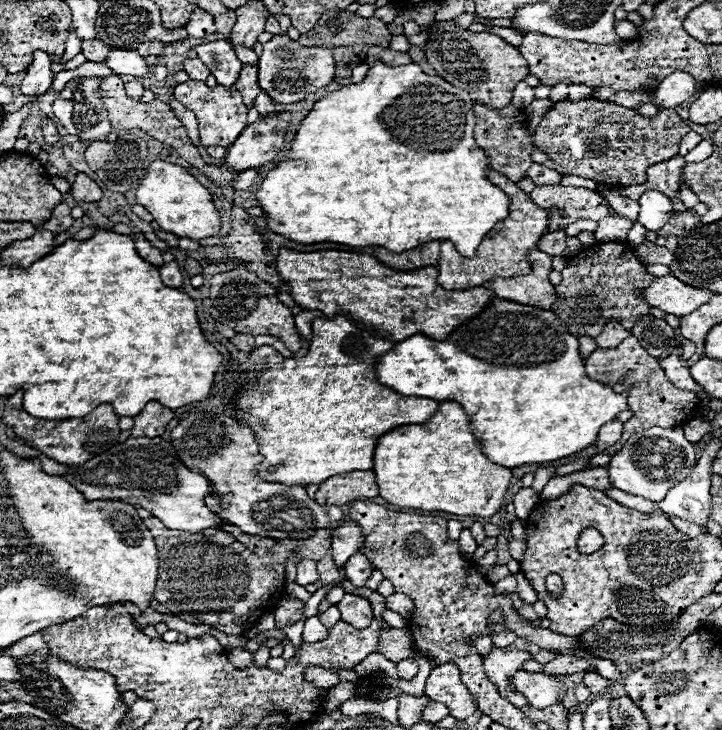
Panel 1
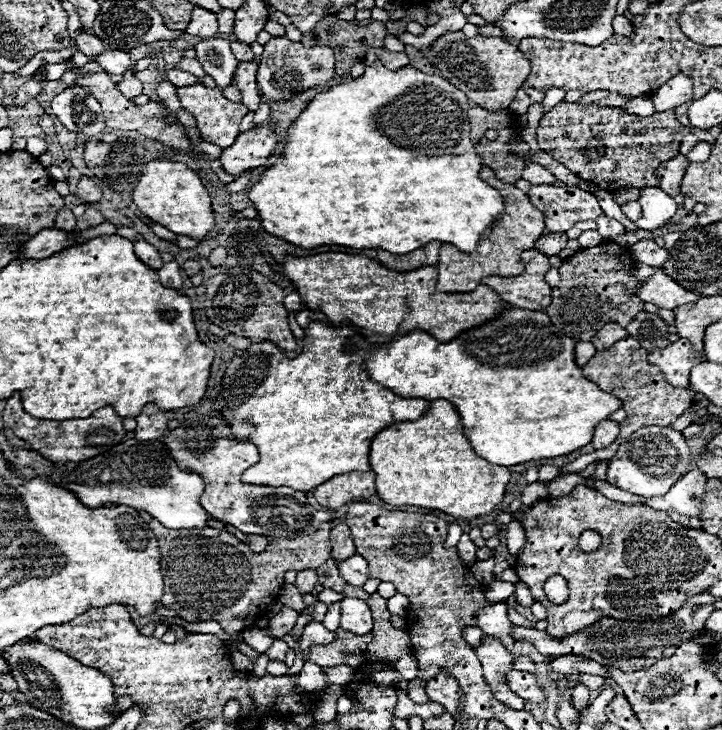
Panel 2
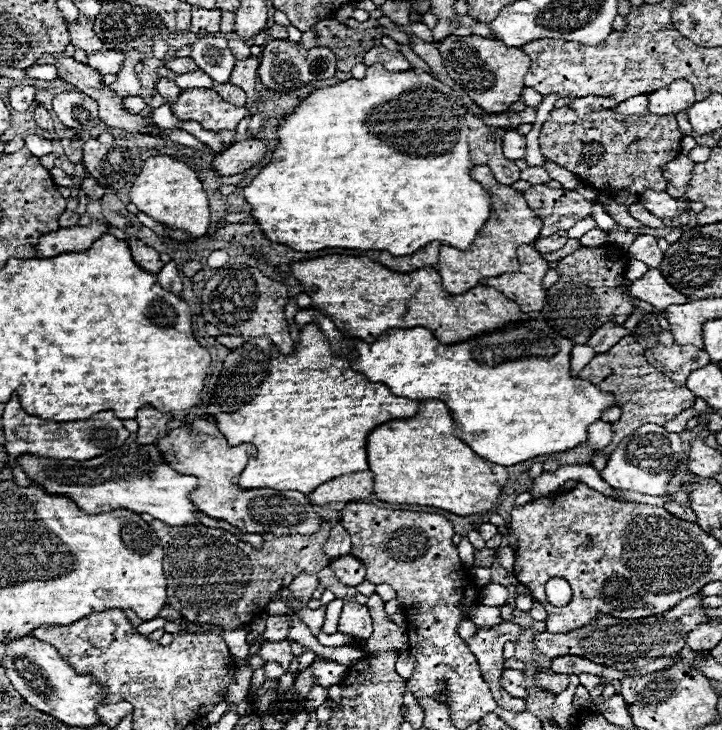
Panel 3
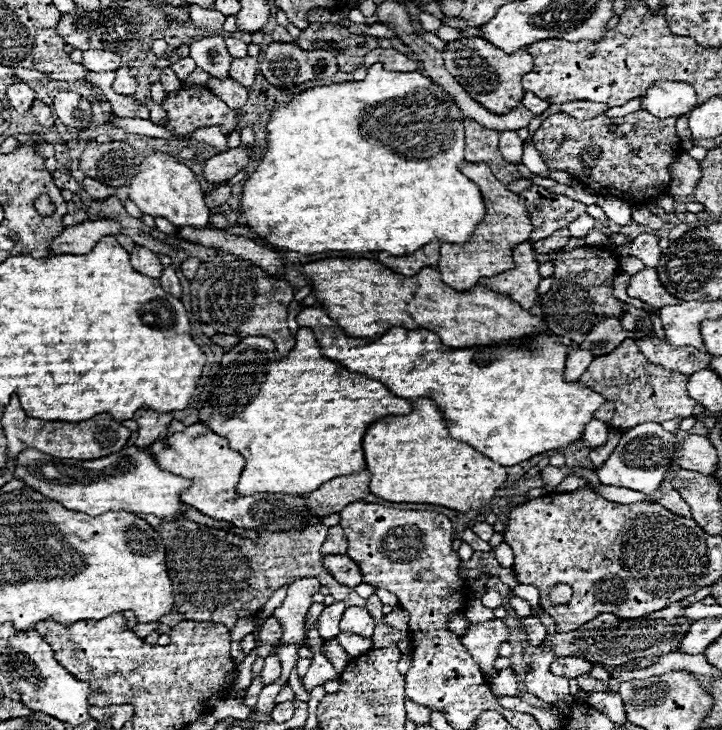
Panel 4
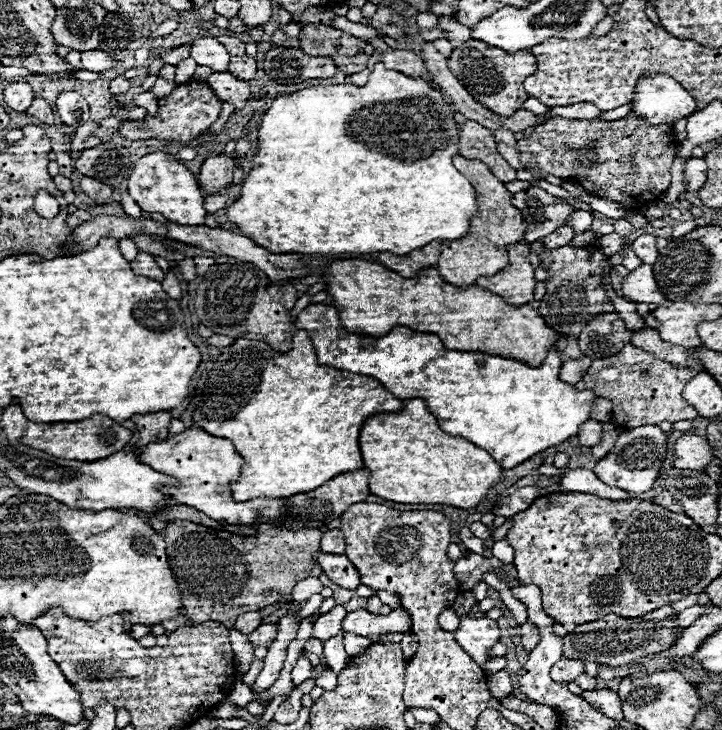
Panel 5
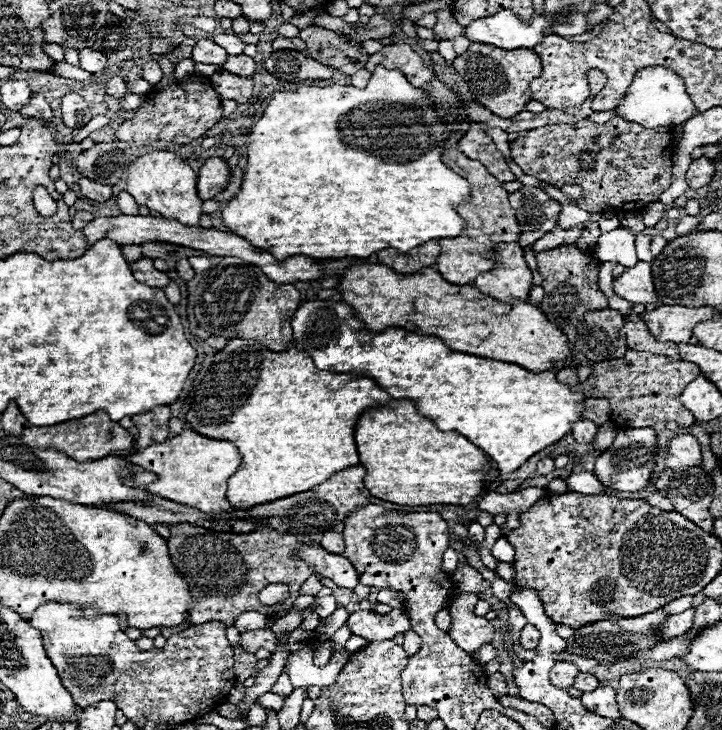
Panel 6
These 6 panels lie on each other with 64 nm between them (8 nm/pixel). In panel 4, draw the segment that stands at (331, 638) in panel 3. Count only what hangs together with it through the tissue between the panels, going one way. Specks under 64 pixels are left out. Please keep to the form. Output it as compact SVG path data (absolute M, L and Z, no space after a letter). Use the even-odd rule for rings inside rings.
M340 632L336 636L338 644L340 646L346 646L346 650L352 654L352 656L358 656L358 654L364 654L366 650L372 648L372 642L366 640L366 638L360 638L360 636L354 636L354 634L346 634L346 632Z

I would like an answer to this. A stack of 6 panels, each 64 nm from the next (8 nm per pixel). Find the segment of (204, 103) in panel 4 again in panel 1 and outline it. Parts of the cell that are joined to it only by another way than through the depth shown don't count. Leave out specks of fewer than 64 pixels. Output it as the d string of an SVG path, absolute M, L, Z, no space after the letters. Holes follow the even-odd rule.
M188 80L182 82L174 88L174 96L180 104L184 104L190 112L196 114L200 120L200 144L202 146L232 146L240 132L246 128L246 116L248 116L248 106L242 102L242 94L238 94L236 88L226 88L226 86L216 86L208 88L204 82L198 80Z

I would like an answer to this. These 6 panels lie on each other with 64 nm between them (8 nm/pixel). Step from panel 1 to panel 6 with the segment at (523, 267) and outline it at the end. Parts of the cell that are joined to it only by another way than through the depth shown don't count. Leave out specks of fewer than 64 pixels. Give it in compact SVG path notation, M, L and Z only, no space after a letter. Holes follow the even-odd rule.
M456 148L446 150L444 156L446 156L444 158L446 164L470 182L470 204L458 206L460 216L466 220L464 232L456 238L440 238L438 240L442 246L442 252L440 252L434 268L450 284L464 286L464 284L472 284L482 272L490 272L492 268L496 268L498 262L494 260L492 250L500 242L516 242L520 236L520 224L516 220L514 208L508 204L508 192L502 188L502 182L496 180L492 174L488 174L488 170L478 160L466 158Z

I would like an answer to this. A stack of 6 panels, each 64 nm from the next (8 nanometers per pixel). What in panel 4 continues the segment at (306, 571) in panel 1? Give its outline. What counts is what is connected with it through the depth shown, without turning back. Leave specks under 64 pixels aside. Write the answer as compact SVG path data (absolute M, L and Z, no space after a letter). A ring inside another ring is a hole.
M298 578L288 586L288 594L272 614L280 618L284 630L304 630L304 616L312 604L312 594L320 590L316 578Z

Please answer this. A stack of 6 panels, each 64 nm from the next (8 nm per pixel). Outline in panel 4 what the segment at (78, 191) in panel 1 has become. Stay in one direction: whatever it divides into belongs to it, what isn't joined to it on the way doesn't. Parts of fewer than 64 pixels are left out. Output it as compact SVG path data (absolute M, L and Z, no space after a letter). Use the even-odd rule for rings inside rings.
M84 178L82 186L94 200L104 200L104 198L110 196L110 190L104 184L100 184L98 180L94 180L94 178Z

